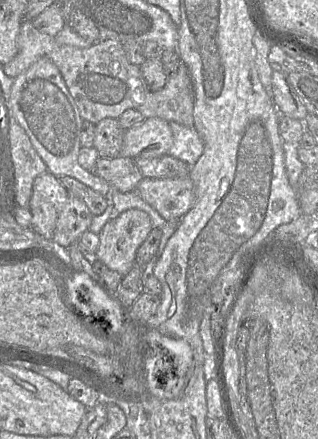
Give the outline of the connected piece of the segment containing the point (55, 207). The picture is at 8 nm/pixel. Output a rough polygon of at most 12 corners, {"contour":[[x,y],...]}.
{"contour":[[49,171],[33,181],[33,231],[52,240],[68,191]]}

